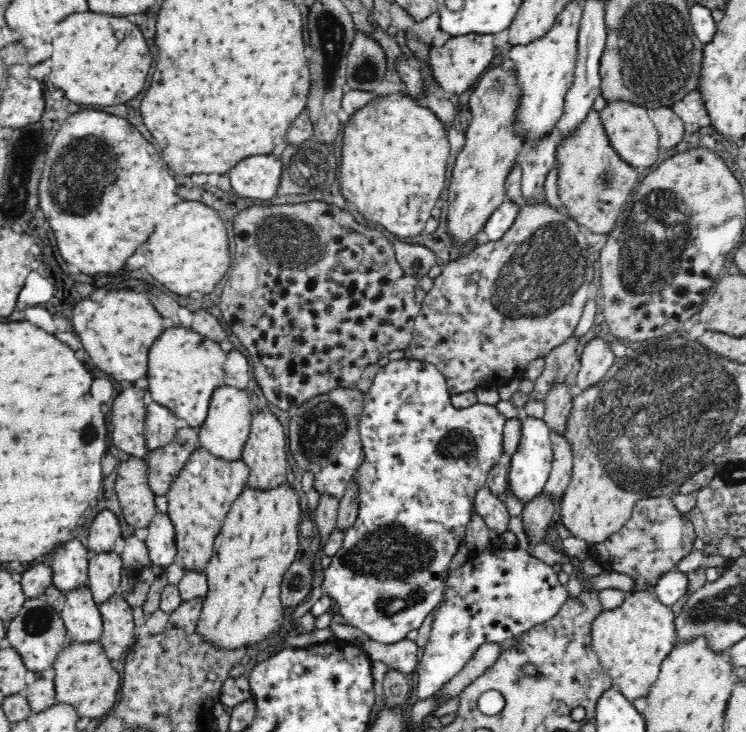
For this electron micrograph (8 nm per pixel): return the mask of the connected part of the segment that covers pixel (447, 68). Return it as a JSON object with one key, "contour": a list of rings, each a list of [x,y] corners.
{"contour":[[[472,32],[466,36],[451,37],[442,46],[432,47],[428,58],[434,79],[449,94],[456,94],[464,98],[474,86],[477,78],[486,72],[494,58],[493,39],[494,36],[490,34],[480,35]]]}

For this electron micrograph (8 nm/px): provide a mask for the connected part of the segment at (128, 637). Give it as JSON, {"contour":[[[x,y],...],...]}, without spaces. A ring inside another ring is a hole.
{"contour":[[[120,594],[112,595],[98,605],[103,621],[99,643],[106,656],[110,660],[116,660],[134,646],[133,609]]]}

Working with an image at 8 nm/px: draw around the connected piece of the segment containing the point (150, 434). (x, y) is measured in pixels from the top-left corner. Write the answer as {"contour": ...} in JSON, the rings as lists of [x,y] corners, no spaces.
{"contour":[[[154,401],[148,404],[144,436],[150,451],[167,446],[174,441],[174,436],[179,430],[176,428],[176,420],[178,417],[168,408]]]}

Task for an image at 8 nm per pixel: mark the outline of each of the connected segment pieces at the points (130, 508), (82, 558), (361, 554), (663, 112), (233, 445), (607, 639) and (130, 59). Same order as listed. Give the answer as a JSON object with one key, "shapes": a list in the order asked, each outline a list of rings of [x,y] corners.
{"shapes":[[[[130,456],[126,461],[121,461],[118,464],[118,471],[116,472],[116,495],[122,508],[122,513],[126,522],[135,528],[148,528],[149,524],[158,516],[154,499],[156,496],[148,485],[148,464],[142,458]]],[[[78,540],[66,542],[52,558],[53,585],[63,592],[87,586],[89,550]]],[[[401,359],[390,361],[385,366],[379,367],[376,376],[370,386],[370,390],[364,394],[364,406],[359,418],[359,437],[363,446],[363,461],[356,474],[354,482],[359,485],[359,512],[356,521],[345,531],[344,544],[334,556],[332,563],[323,569],[324,577],[319,587],[314,587],[311,598],[301,606],[295,608],[292,620],[300,620],[311,610],[315,602],[327,594],[336,601],[339,606],[339,614],[346,619],[348,625],[360,629],[368,634],[369,638],[379,643],[394,644],[406,639],[406,634],[411,630],[418,630],[430,612],[434,612],[436,606],[442,600],[444,579],[447,578],[448,565],[458,552],[460,544],[465,540],[466,528],[475,514],[475,497],[477,493],[487,485],[488,472],[492,466],[504,461],[503,428],[505,418],[496,406],[490,404],[476,403],[468,408],[454,408],[451,394],[448,392],[446,377],[440,369],[426,361],[414,359]]],[[[671,107],[648,108],[648,114],[659,135],[659,146],[670,150],[678,146],[685,136],[685,126],[682,119]]],[[[226,384],[212,392],[206,420],[198,430],[199,443],[210,454],[223,458],[227,462],[234,462],[234,460],[242,458],[242,451],[250,434],[253,414],[250,408],[252,404],[250,398],[251,395],[246,391]]],[[[642,590],[628,594],[616,608],[602,610],[600,616],[592,622],[592,648],[600,659],[600,665],[612,677],[614,686],[626,699],[633,702],[636,698],[646,697],[650,692],[660,674],[662,661],[676,645],[675,619],[676,614],[672,611],[672,607],[662,604],[653,590]]],[[[80,12],[56,24],[52,30],[52,72],[50,80],[56,88],[62,88],[66,98],[76,104],[94,104],[94,106],[116,106],[132,100],[138,92],[146,86],[146,76],[150,74],[152,54],[142,36],[142,32],[130,24],[128,18],[94,14],[94,12]]]]}

